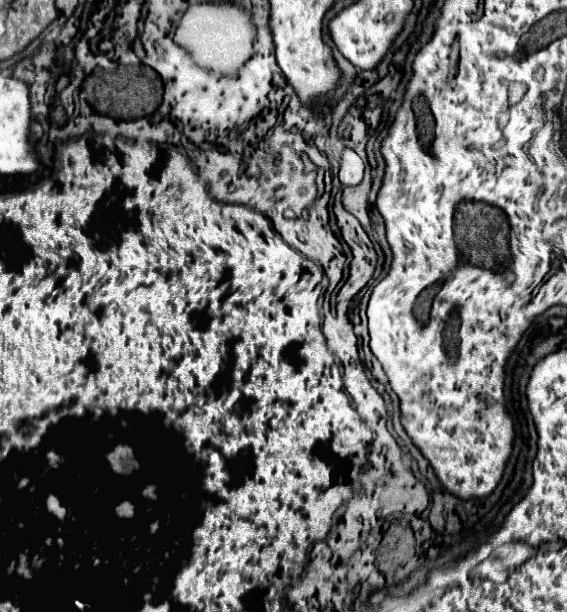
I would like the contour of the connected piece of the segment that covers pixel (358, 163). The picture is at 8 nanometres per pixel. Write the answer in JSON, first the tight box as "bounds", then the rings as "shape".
{"bounds":[340,148,364,186],"shape":[[[344,148],[342,150],[342,160],[340,160],[340,184],[342,186],[358,186],[362,182],[362,176],[364,176],[364,162],[362,158],[350,150],[350,148]]]}

